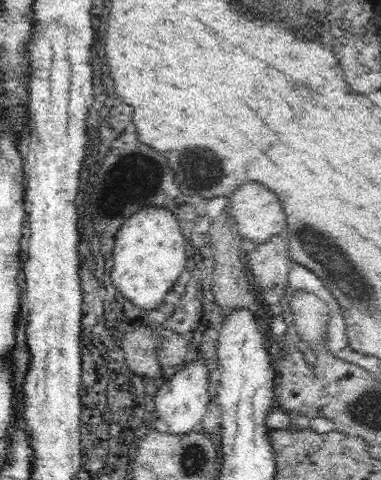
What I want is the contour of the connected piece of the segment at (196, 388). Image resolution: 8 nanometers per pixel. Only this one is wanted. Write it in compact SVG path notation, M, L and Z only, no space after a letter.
M197 358L177 370L165 385L159 387L159 391L155 395L155 405L157 405L155 413L157 413L157 419L166 421L169 433L173 433L173 435L187 433L195 429L195 425L204 421L210 401L209 386L211 384L209 368L207 368L205 360Z

